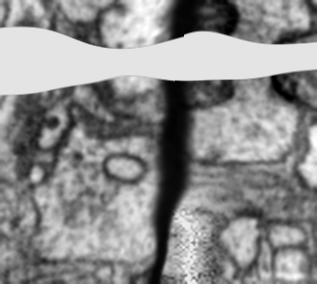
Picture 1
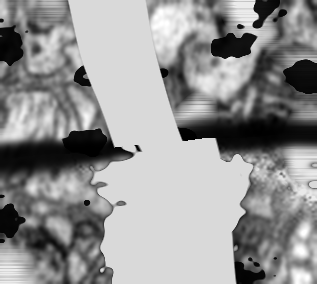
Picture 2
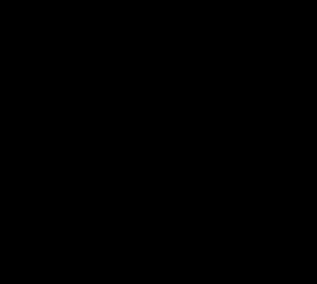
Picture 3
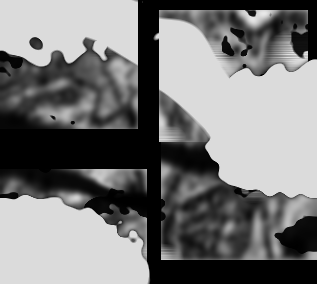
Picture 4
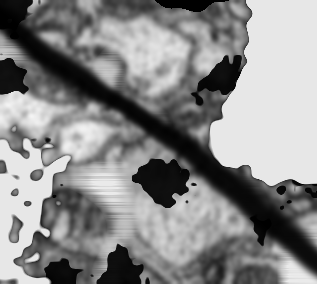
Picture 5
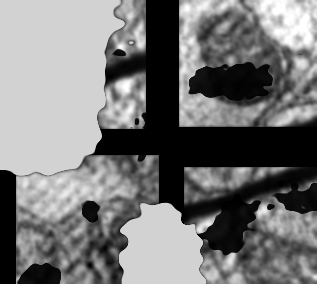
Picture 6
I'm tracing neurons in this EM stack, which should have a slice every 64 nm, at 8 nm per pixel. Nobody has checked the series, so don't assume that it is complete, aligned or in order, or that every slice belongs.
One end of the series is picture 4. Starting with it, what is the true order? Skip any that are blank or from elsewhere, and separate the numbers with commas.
4, 2, 5, 6, 1

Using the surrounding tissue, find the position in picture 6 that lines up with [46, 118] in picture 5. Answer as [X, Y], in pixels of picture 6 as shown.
[238, 119]

